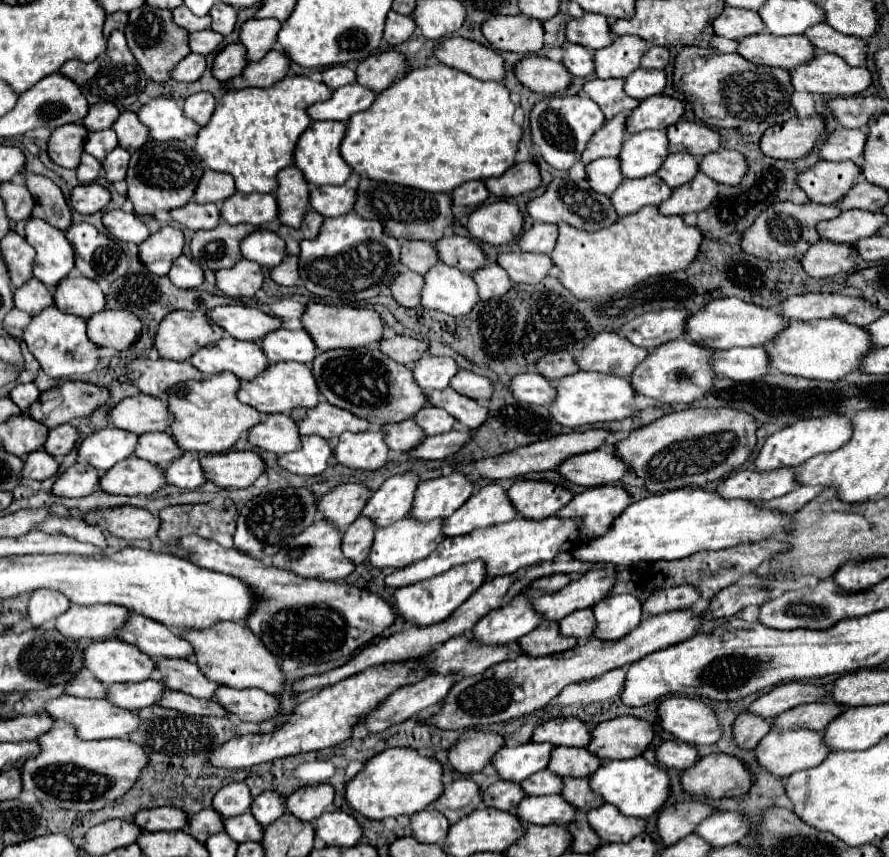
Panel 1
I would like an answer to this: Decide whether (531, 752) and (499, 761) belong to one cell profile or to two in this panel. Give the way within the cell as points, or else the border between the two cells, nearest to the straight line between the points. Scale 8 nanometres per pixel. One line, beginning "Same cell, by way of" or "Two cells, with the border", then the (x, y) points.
Same cell, by way of (521, 752)

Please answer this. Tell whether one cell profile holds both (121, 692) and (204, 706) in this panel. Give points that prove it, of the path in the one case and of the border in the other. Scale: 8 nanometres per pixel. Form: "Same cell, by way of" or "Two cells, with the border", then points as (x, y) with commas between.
Two cells, with the border (158, 704), (160, 702), (160, 699), (162, 699), (162, 697), (164, 696), (165, 691), (169, 690)

